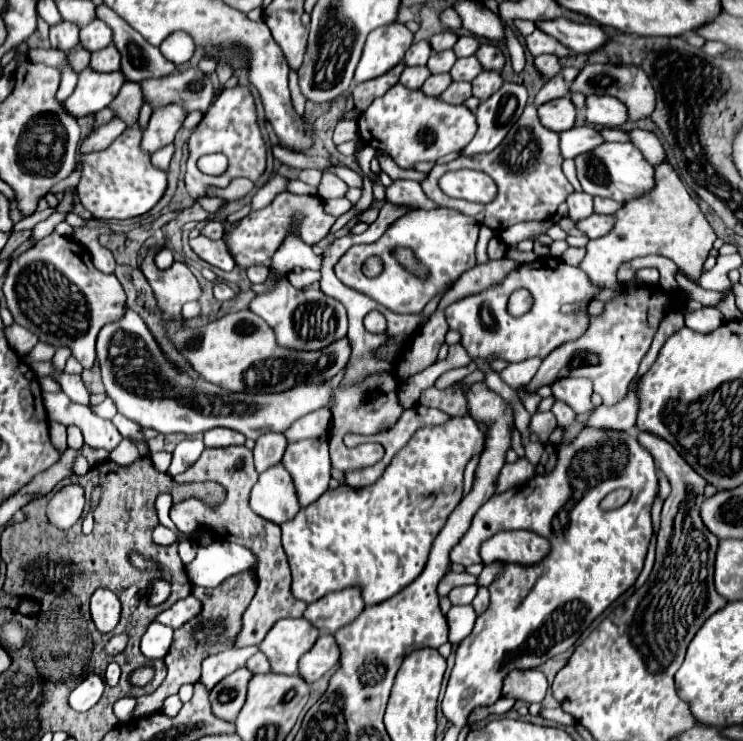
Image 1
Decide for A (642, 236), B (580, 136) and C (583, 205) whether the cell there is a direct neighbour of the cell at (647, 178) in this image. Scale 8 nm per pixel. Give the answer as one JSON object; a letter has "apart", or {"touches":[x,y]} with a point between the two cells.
{"A":{"touches":[644,191]},"B":{"touches":[588,151]},"C":{"touches":[587,193]}}

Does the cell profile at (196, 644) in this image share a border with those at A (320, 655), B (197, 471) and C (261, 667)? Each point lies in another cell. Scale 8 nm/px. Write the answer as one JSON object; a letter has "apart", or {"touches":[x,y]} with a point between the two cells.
{"A":"apart","B":{"touches":[247,607]},"C":"apart"}

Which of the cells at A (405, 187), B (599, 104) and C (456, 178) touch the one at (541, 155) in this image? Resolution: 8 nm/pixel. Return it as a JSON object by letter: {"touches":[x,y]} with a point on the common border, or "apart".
{"A":{"touches":[427,195]},"B":"apart","C":{"touches":[467,199]}}

